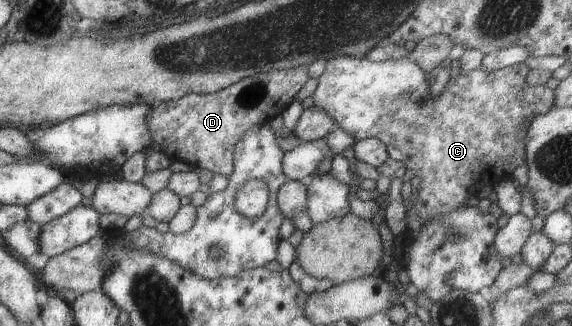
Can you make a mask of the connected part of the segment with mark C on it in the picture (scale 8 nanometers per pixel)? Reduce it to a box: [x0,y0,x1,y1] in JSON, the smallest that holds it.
[310,55,553,225]

